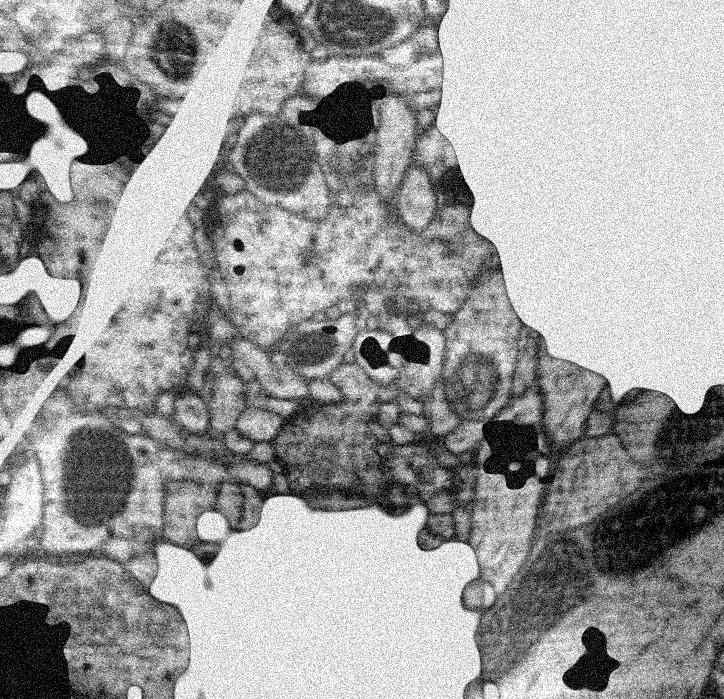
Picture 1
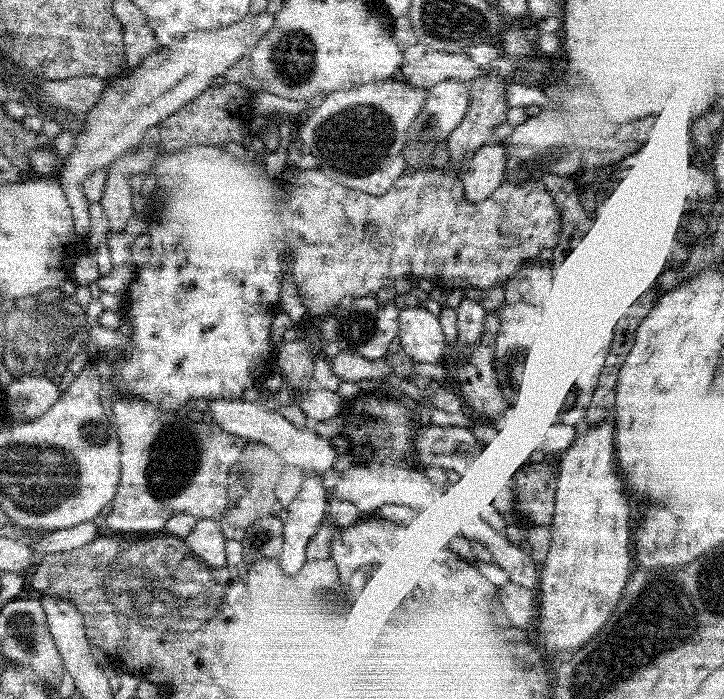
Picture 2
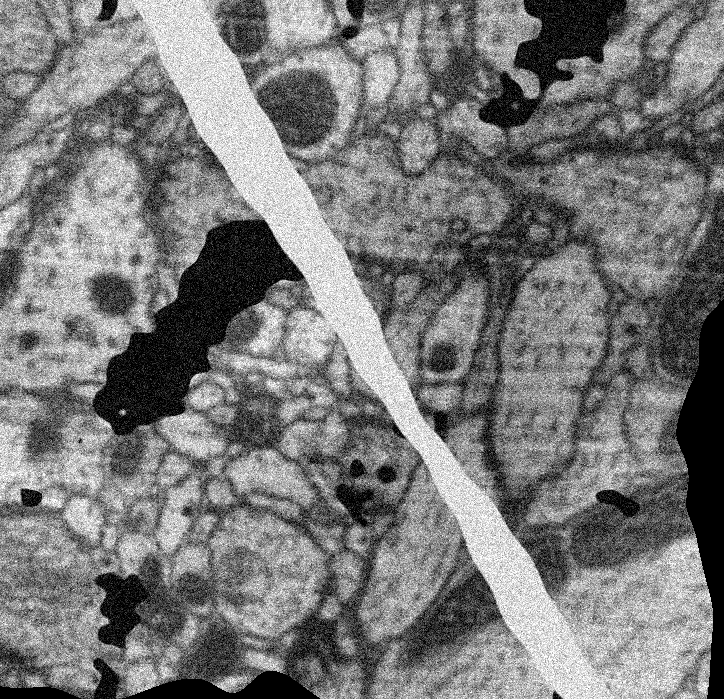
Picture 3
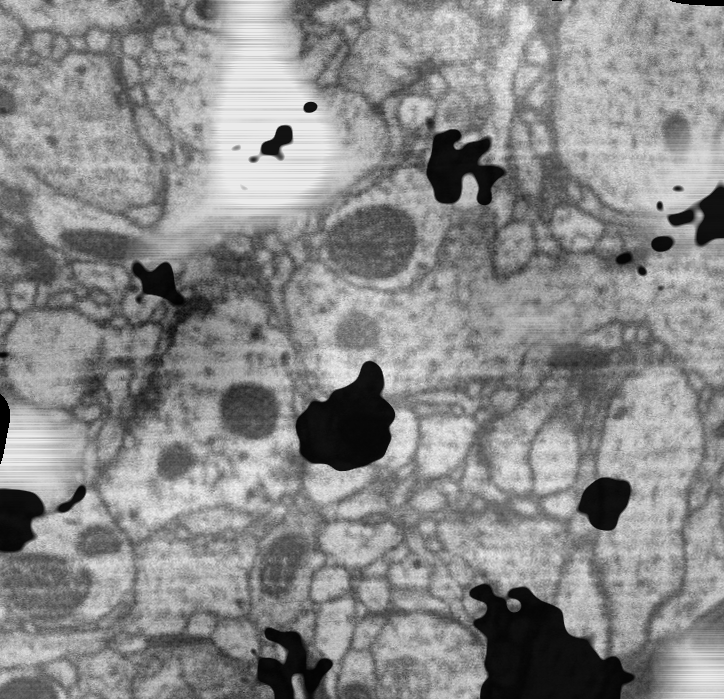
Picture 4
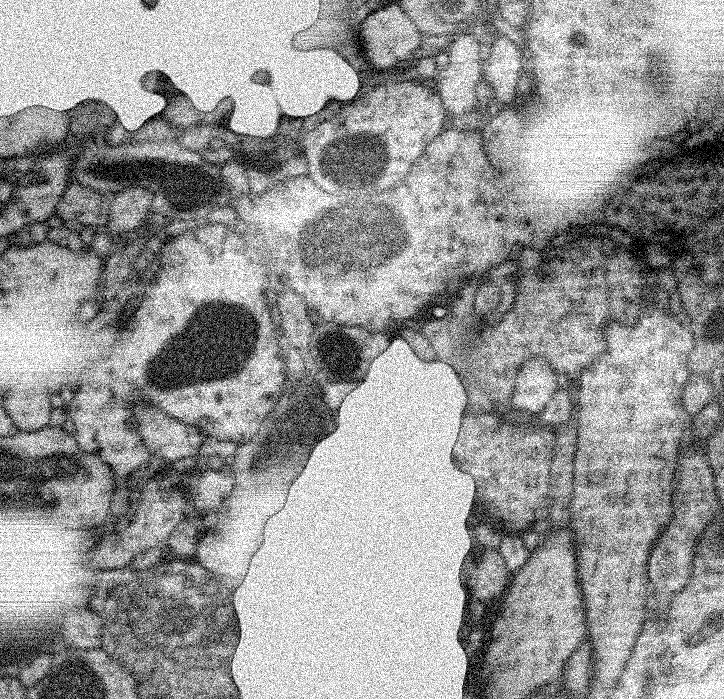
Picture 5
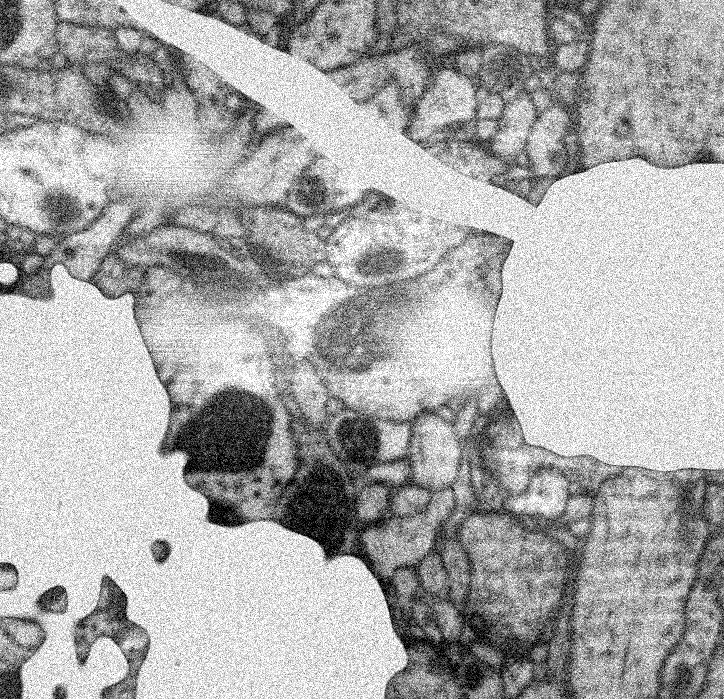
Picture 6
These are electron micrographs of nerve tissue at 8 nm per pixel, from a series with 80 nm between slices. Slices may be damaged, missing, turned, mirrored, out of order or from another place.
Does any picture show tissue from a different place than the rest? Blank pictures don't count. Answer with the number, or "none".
none

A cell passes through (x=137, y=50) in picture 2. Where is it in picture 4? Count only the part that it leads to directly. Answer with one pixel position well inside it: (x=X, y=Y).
(x=155, y=134)

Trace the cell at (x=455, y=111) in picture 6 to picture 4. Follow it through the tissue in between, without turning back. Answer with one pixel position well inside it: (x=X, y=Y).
(x=417, y=111)

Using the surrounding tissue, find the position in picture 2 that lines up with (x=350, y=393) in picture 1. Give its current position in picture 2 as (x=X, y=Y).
(x=398, y=374)

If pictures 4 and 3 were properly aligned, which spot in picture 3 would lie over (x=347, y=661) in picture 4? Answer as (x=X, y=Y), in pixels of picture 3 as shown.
(x=187, y=548)

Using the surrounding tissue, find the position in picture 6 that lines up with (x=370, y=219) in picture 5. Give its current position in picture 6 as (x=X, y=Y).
(x=395, y=315)

